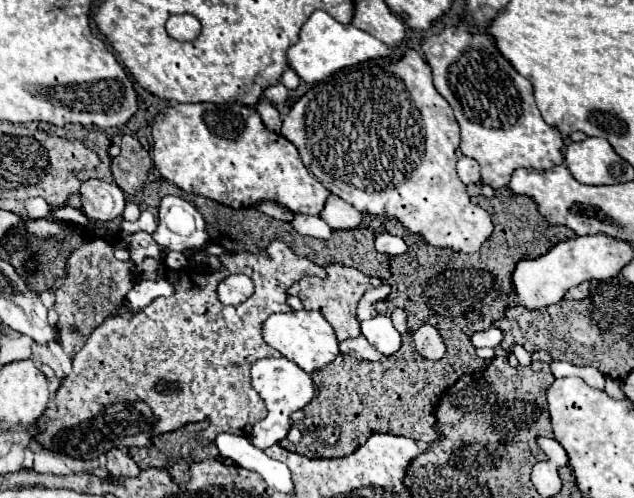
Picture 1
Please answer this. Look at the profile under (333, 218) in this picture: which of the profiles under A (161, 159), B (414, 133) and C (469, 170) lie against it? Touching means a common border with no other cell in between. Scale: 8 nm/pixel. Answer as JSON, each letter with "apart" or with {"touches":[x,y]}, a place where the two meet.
{"A":{"touches":[324,204]},"B":{"touches":[347,202]},"C":"apart"}

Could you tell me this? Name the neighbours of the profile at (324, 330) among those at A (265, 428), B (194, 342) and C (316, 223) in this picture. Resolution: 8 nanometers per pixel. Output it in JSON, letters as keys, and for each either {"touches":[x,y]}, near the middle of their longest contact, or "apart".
{"A":{"touches":[297,365]},"B":{"touches":[262,334]},"C":"apart"}

